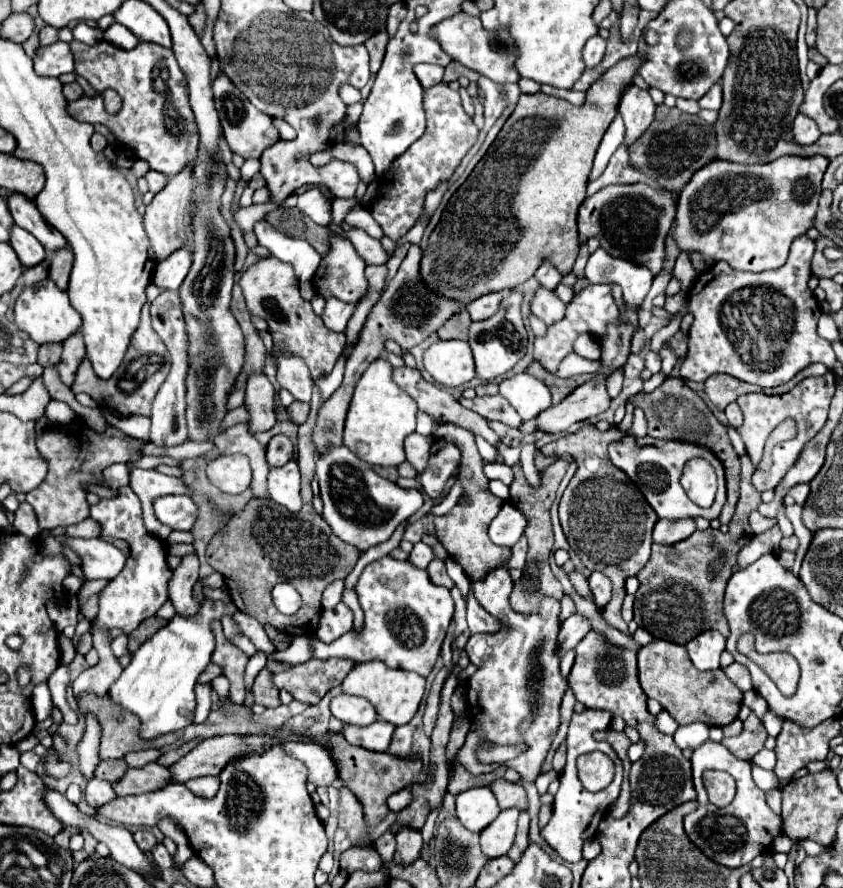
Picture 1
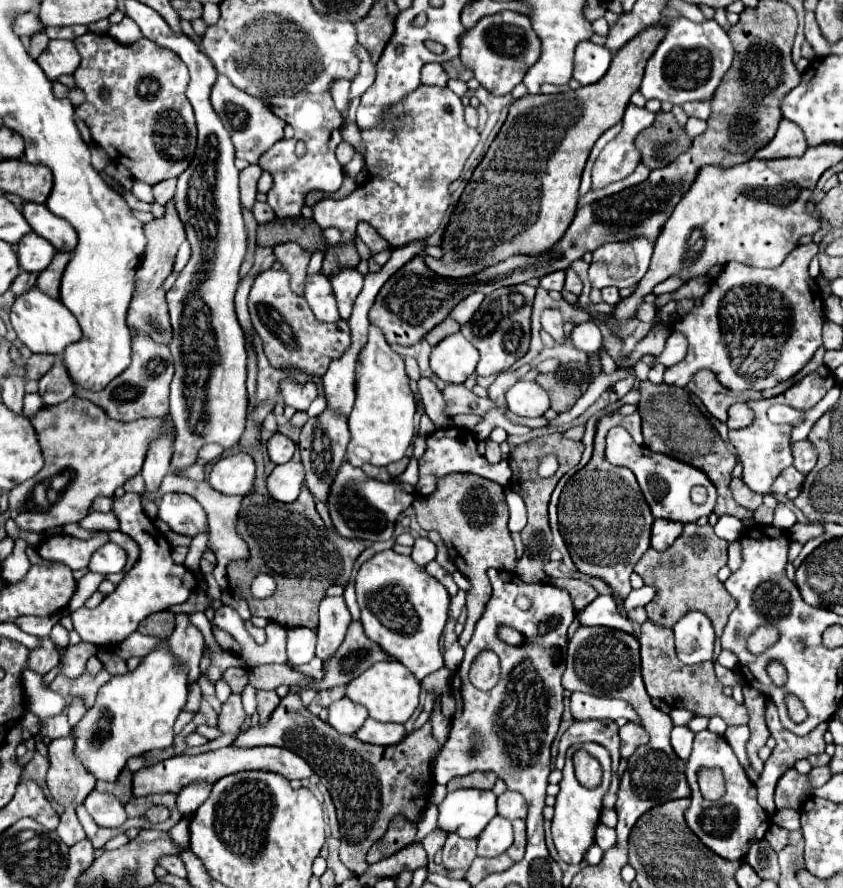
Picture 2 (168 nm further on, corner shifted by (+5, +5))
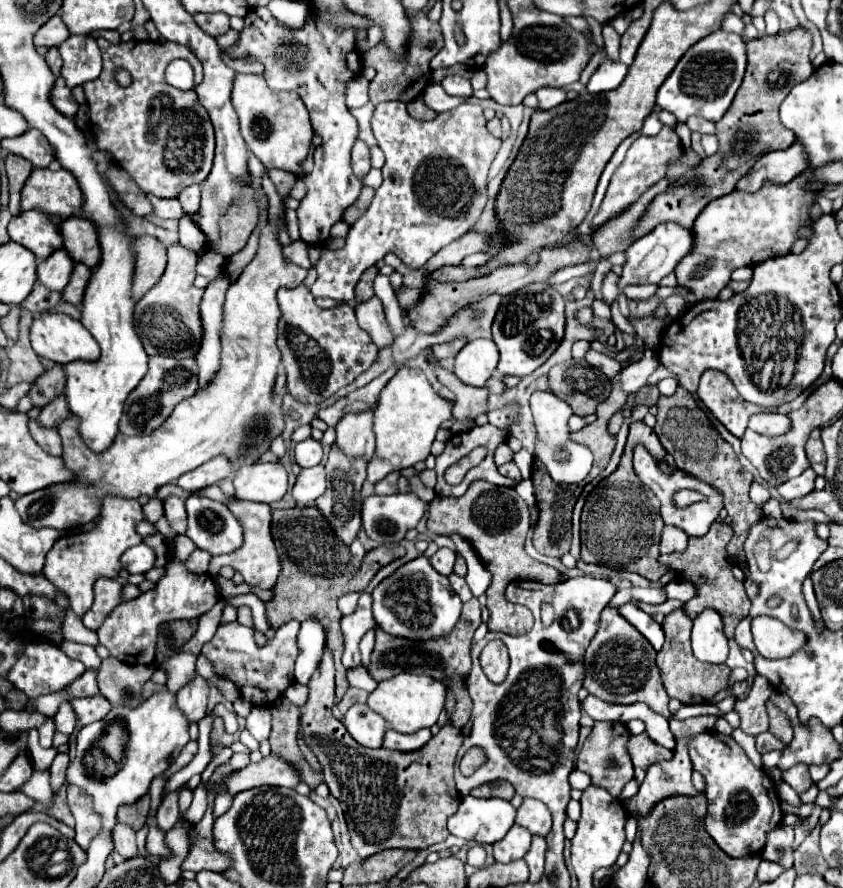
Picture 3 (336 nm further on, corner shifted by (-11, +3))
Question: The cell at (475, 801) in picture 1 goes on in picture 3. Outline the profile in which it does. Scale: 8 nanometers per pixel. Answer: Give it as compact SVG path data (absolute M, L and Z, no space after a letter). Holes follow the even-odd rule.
M464 796L458 812L448 820L448 830L464 840L494 844L506 836L514 818L516 808L508 800Z

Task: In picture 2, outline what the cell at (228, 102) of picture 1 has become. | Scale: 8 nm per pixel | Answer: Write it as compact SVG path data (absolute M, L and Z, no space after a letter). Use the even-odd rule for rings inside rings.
M218 76L216 84L212 86L212 106L218 114L218 118L222 120L224 128L230 132L234 150L236 150L236 158L242 158L250 164L256 164L258 158L278 140L284 138L284 126L286 122L280 120L278 116L272 114L272 110L258 98L248 96L246 92L238 90L226 76Z

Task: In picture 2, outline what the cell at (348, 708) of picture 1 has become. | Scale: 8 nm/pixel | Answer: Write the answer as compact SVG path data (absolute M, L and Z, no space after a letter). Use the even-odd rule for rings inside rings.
M346 696L332 702L328 706L328 712L330 712L328 724L334 726L340 734L354 734L368 718L368 710L364 710L364 706L348 700Z

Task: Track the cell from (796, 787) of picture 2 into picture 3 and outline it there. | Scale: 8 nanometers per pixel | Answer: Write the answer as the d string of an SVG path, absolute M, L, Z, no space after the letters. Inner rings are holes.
M796 764L790 770L784 770L782 780L788 782L796 792L804 792L804 790L808 790L812 786L812 780L810 780L806 764Z

